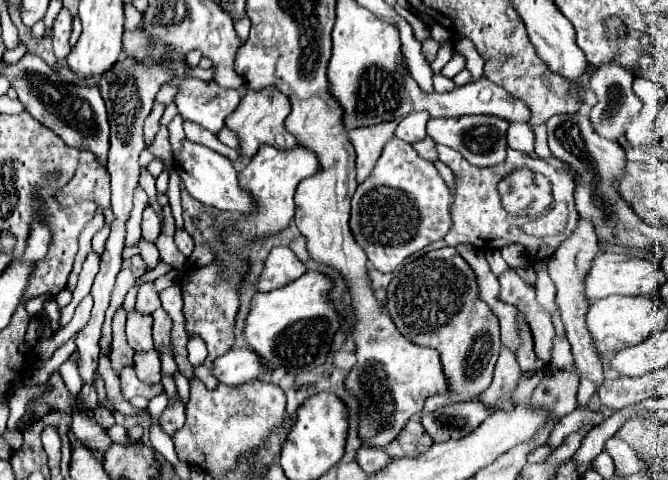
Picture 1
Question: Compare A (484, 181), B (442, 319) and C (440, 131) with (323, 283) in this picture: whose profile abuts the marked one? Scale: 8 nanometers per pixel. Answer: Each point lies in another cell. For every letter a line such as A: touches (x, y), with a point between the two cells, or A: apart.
A: apart
B: apart
C: apart

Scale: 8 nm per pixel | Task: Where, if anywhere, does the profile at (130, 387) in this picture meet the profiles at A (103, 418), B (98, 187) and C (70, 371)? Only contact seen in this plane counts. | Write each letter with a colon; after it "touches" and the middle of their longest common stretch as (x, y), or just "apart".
A: apart
B: apart
C: apart

